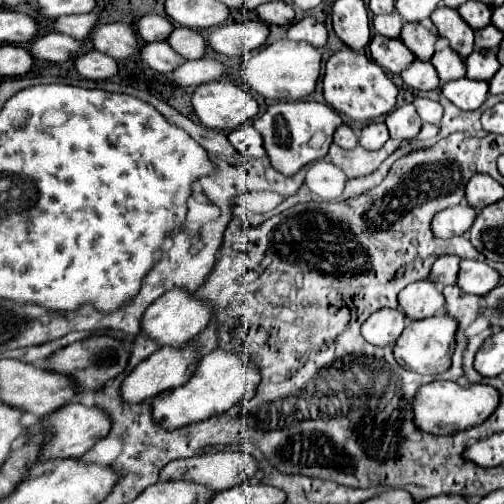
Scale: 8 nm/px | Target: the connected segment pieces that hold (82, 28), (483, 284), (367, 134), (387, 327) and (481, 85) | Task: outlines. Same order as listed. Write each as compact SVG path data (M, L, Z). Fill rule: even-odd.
M89 12L89 14L77 14L77 16L61 16L55 20L55 30L67 36L73 36L75 40L83 40L87 38L87 34L91 32L91 28L97 22L97 14Z
M461 260L459 274L457 274L457 286L475 296L485 296L491 288L495 288L499 282L497 270L487 266L485 262L475 260Z
M385 122L367 124L359 136L359 144L367 150L379 150L387 140L389 140L389 132Z
M383 308L371 314L363 322L361 336L373 346L387 346L387 344L395 344L403 328L405 328L405 316L397 310Z
M459 78L443 86L443 96L461 110L477 110L485 102L487 92L489 92L487 82L467 78Z

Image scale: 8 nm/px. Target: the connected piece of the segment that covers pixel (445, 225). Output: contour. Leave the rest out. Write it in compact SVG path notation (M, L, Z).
M461 202L437 212L431 222L431 232L437 238L461 236L467 232L467 228L471 228L471 220L475 220L475 210L467 202Z

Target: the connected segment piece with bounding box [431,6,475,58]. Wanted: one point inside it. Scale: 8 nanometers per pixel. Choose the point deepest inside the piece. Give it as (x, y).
(446, 20)

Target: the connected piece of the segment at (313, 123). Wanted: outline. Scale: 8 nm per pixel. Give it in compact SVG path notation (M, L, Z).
M315 100L277 102L269 106L261 118L253 120L253 128L263 138L263 148L271 160L271 166L285 176L293 176L303 166L323 158L333 142L333 132L341 124L343 124L341 116L331 106Z

